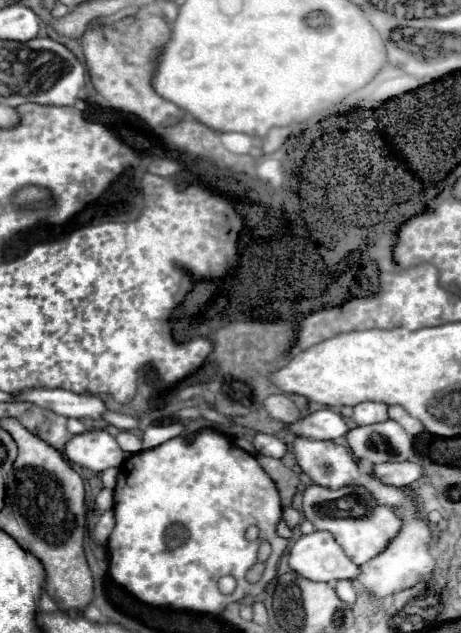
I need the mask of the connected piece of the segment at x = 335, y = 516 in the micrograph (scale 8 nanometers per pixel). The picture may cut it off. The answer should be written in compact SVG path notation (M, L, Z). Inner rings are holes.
M312 484L304 490L302 506L306 520L310 520L316 530L330 532L354 564L364 564L368 558L380 554L380 550L388 546L388 538L400 530L400 518L396 518L388 506L376 506L376 502L372 502L372 496L366 490L360 490L360 486L328 490L324 486Z

